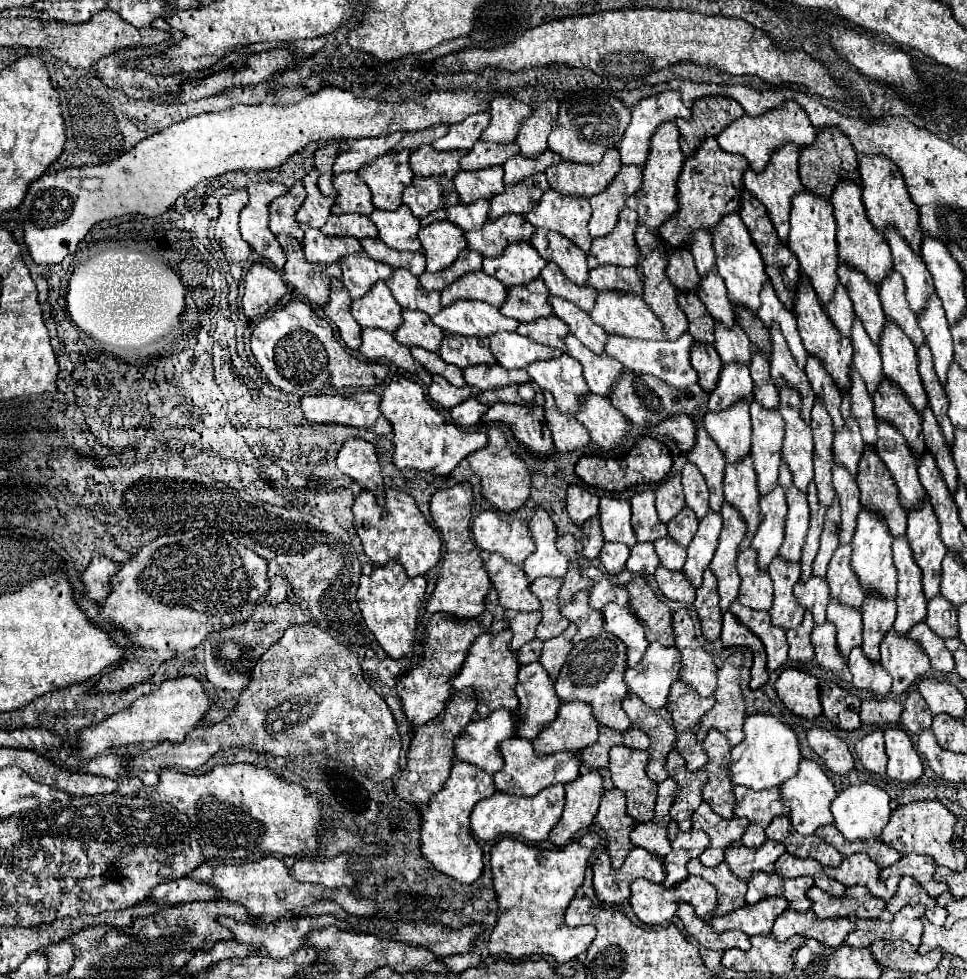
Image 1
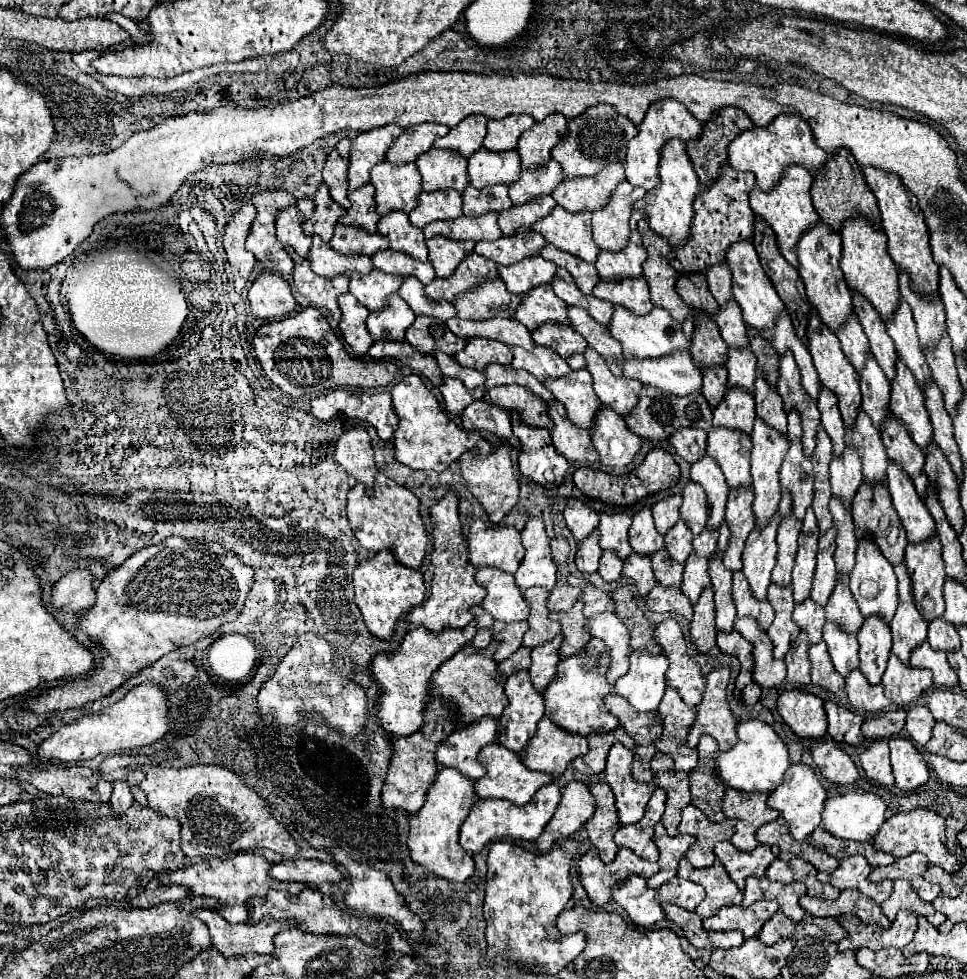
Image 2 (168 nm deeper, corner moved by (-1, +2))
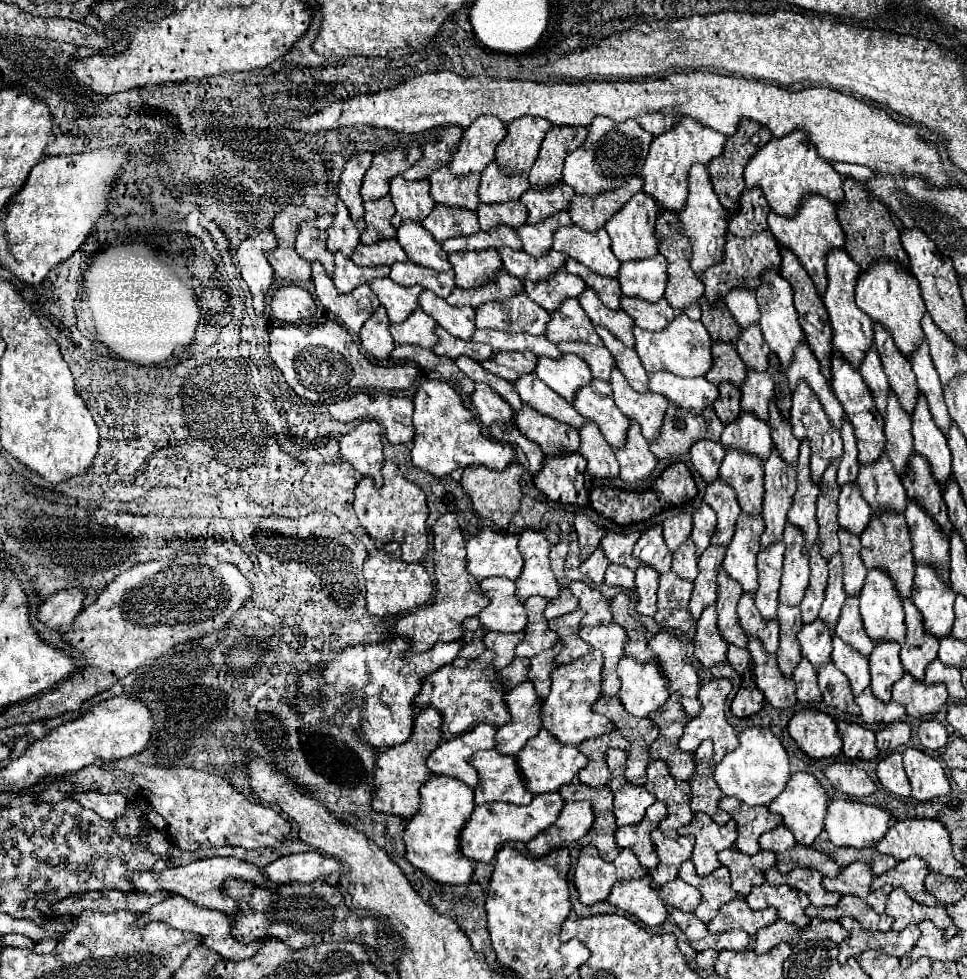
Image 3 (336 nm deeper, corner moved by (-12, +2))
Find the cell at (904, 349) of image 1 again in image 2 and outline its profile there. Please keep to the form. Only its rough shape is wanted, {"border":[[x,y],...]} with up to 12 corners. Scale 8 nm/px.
{"border":[[902,360],[896,362],[890,412],[926,452],[932,424],[924,394]]}

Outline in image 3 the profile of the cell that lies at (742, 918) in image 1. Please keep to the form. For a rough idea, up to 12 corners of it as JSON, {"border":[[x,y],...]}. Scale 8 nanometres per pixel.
{"border":[[739,898],[721,906],[709,932],[755,936],[777,920],[775,908],[751,910]]}

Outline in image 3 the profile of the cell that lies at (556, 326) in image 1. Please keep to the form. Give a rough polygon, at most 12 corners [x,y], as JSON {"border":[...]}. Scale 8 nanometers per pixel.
{"border":[[559,342],[561,352],[583,358],[593,378],[609,380],[615,366],[605,346]]}

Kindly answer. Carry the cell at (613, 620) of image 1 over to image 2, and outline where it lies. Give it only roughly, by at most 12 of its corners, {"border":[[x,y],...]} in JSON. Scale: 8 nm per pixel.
{"border":[[614,612],[586,620],[592,638],[606,644],[608,684],[628,672],[628,628]]}

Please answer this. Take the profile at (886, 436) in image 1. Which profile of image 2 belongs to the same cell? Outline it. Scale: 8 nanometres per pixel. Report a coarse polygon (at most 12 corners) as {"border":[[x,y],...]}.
{"border":[[888,464],[888,492],[906,530],[918,544],[936,534],[912,482]]}

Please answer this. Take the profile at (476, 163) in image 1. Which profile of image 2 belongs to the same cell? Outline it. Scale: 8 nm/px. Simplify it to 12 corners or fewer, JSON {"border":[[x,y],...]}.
{"border":[[480,148],[468,158],[474,188],[510,186],[520,178],[516,150]]}

